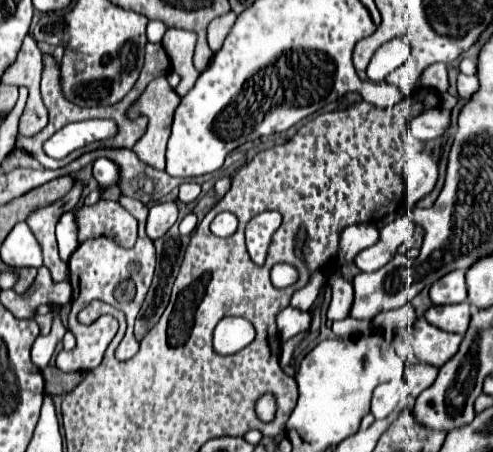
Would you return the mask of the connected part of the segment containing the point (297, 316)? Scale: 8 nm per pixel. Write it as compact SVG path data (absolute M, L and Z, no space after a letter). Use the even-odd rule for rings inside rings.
M285 307L283 311L277 313L275 323L277 323L281 339L287 341L287 339L293 339L299 333L309 331L309 327L311 327L311 315L307 311Z

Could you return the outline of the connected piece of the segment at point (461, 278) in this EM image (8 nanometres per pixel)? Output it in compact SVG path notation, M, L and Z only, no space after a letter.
M451 271L449 275L441 277L437 283L431 285L431 301L435 305L451 305L463 303L467 299L467 285L463 271Z

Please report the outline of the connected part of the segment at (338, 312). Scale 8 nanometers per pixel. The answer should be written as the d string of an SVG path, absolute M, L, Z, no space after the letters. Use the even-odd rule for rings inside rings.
M335 273L331 279L331 289L333 289L333 297L327 309L327 319L337 321L337 319L345 319L349 315L349 307L353 305L353 285L343 279L339 273Z

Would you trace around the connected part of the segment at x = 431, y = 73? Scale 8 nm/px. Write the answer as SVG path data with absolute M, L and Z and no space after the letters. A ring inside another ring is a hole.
M433 63L429 65L423 75L421 75L421 83L425 87L431 87L431 89L437 89L437 91L447 91L449 87L449 79L447 79L447 67L445 63Z

